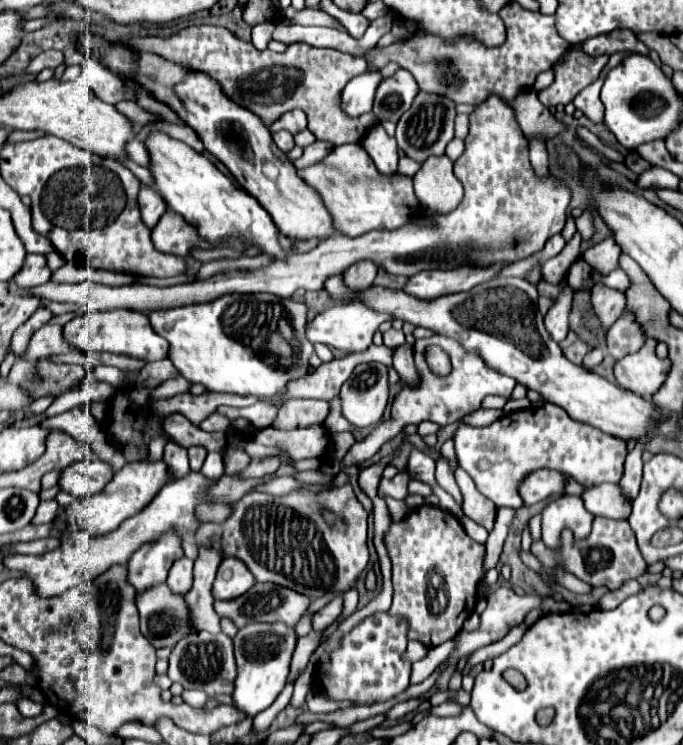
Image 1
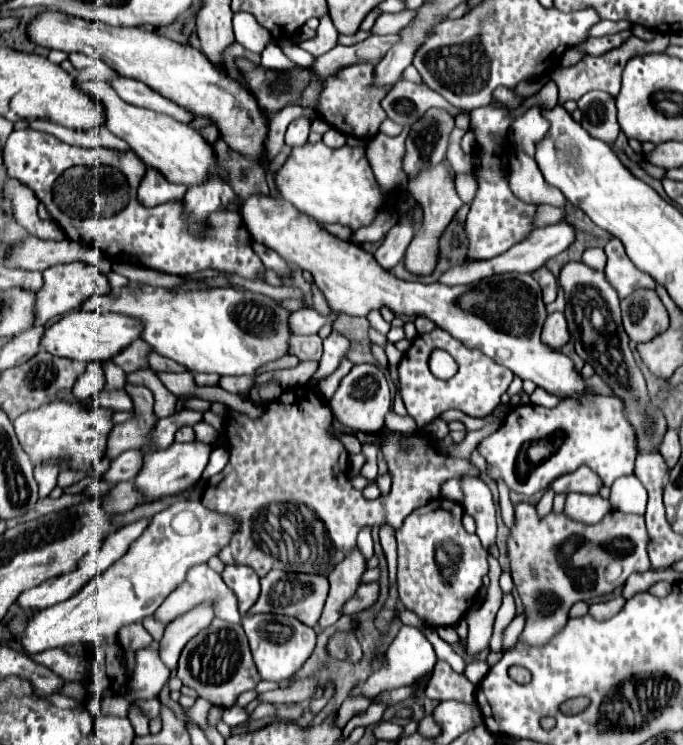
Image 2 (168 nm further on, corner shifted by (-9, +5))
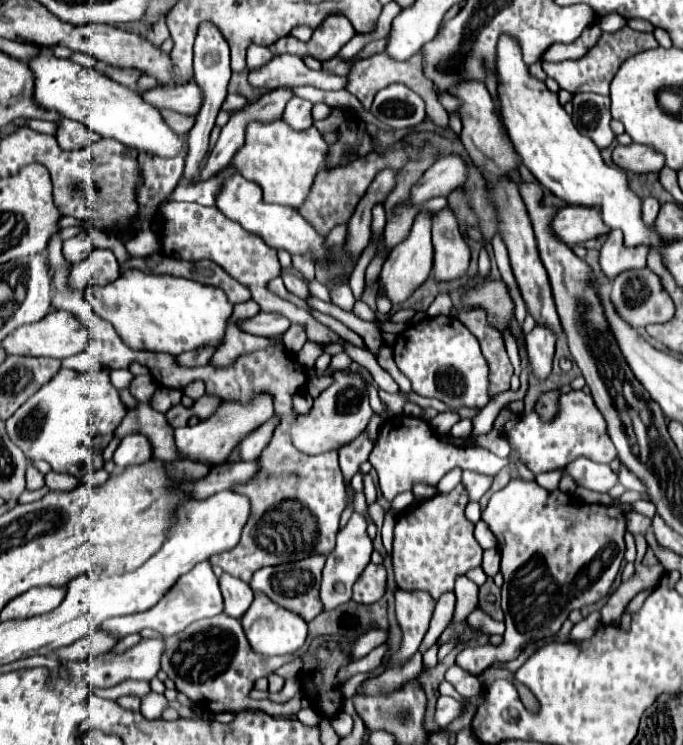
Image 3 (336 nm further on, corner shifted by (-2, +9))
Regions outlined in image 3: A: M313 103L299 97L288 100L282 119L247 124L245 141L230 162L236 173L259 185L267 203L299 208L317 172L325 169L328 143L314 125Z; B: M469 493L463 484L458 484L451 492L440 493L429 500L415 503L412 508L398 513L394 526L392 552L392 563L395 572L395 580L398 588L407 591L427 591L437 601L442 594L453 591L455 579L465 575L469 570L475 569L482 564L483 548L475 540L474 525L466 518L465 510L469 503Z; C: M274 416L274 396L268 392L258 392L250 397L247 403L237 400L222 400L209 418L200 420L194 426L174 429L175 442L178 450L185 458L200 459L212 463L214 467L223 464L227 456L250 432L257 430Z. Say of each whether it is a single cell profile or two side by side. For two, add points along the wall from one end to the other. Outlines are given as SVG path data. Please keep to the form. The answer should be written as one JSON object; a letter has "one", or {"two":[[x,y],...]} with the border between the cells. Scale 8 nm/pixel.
{"A":{"two":[[281,119],[295,129],[304,129],[311,124],[313,125]]},"B":"one","C":"one"}

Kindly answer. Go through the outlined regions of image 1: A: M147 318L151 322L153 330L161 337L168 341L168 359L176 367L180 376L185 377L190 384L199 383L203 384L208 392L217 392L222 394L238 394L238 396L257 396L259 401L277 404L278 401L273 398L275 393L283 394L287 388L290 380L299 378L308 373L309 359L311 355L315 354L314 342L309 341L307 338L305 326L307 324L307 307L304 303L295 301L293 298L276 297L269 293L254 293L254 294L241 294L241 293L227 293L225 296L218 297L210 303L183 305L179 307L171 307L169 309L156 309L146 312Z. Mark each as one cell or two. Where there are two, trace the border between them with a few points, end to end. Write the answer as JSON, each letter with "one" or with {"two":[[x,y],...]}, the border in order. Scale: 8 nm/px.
{"A":"one"}

